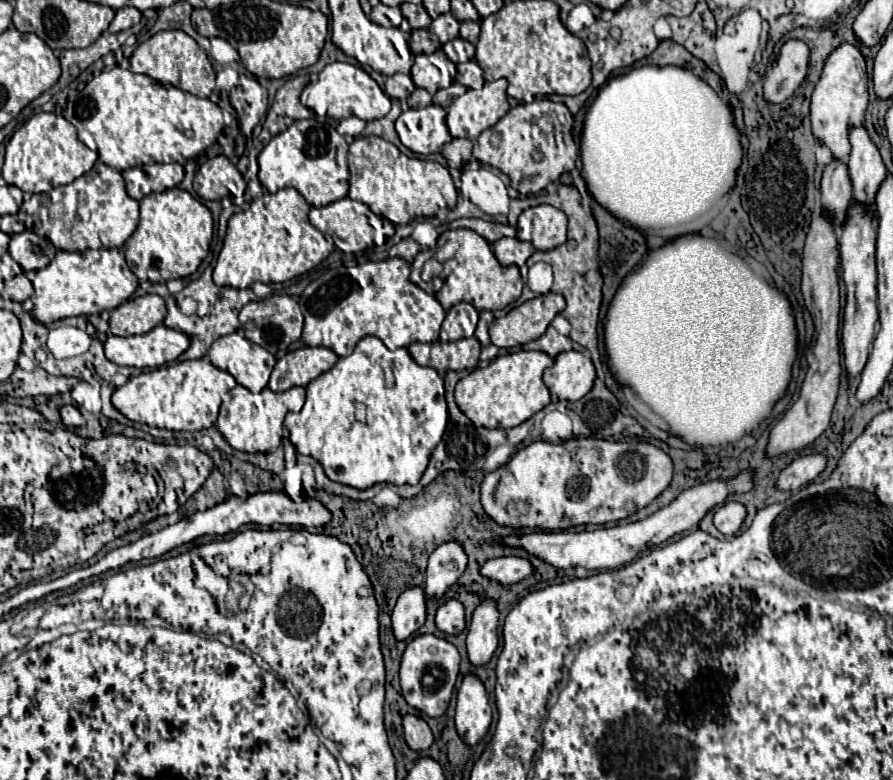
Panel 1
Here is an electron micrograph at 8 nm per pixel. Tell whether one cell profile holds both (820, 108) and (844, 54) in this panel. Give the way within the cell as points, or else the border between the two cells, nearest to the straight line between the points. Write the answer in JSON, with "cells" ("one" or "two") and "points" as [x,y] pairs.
{"cells":"one","points":[[839,82]]}

